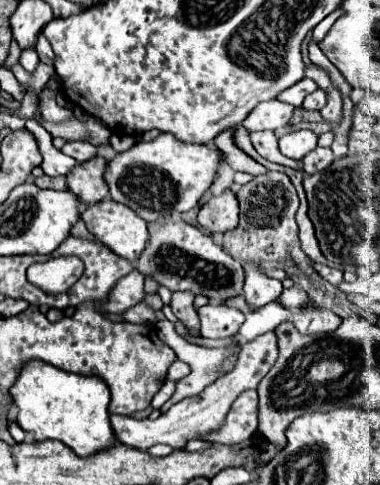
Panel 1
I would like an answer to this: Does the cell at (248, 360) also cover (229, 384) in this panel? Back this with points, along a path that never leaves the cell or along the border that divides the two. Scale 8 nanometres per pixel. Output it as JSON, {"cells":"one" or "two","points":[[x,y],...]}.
{"cells":"one","points":[[244,375]]}

